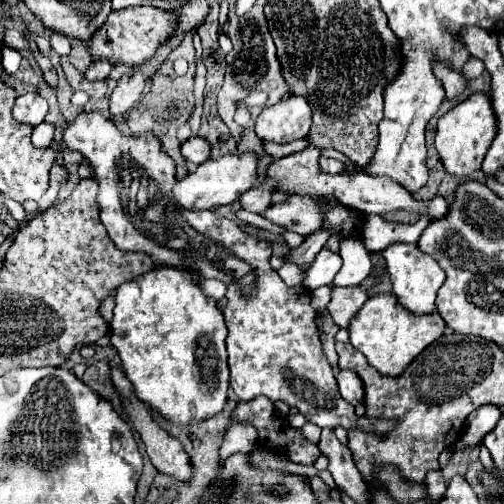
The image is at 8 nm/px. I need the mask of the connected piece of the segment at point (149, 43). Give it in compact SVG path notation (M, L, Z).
M134 6L124 10L114 10L108 20L96 30L90 40L90 54L94 60L108 60L112 64L128 64L140 66L144 60L156 54L166 40L170 40L170 32L174 32L176 12L162 12L150 6Z

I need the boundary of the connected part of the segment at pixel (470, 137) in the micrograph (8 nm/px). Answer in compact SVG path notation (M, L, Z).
M472 94L468 100L460 102L450 112L446 112L438 120L436 142L434 142L444 172L458 180L470 178L474 172L478 172L494 140L494 132L496 132L496 116L492 112L492 104L486 98L486 94Z

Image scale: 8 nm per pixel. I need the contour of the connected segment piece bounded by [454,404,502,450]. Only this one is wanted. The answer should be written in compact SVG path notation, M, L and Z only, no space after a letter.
M482 406L474 412L470 412L470 416L466 418L466 428L460 436L458 442L454 442L454 448L468 448L468 446L478 446L484 436L494 430L494 426L498 424L498 420L502 418L502 412L498 410L498 406Z

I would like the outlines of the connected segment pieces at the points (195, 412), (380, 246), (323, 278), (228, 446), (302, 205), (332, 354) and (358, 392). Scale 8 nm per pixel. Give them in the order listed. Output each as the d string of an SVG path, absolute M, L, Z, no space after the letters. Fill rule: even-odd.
M158 266L138 280L122 284L114 300L116 306L110 324L110 342L118 350L122 370L128 382L132 382L132 392L136 398L140 398L150 410L162 414L164 420L178 428L200 424L222 412L230 388L230 372L224 346L228 330L216 300L208 298L198 288L198 284L192 280L192 274L170 266Z
M366 216L366 224L362 230L362 242L368 252L382 252L388 244L406 242L418 244L422 230L428 226L428 220L422 216L416 224L402 224L394 220L386 220L382 216Z
M320 250L310 268L304 272L304 286L308 290L316 290L324 284L332 284L340 266L342 266L340 254L334 254L330 250Z
M234 422L224 434L224 444L220 448L220 460L218 460L218 471L222 469L222 464L226 456L232 452L248 452L258 446L256 442L256 428L250 422Z
M292 196L290 200L286 200L282 204L270 206L262 216L290 232L308 236L310 232L316 232L322 226L322 216L324 216L322 208L330 208L334 204L338 204L338 200L334 196L324 196L324 198ZM316 200L328 200L328 202L324 202L328 206L320 206L320 202L316 202Z
M328 310L318 314L318 330L320 330L320 340L322 340L322 348L324 348L326 358L330 360L330 364L334 368L338 368L338 356L336 356L336 350L334 350L334 334L340 330L340 326L334 324Z
M344 370L344 372L338 372L336 380L340 386L342 398L356 408L356 414L362 416L366 408L364 408L364 388L362 388L362 380L358 380L358 374Z

